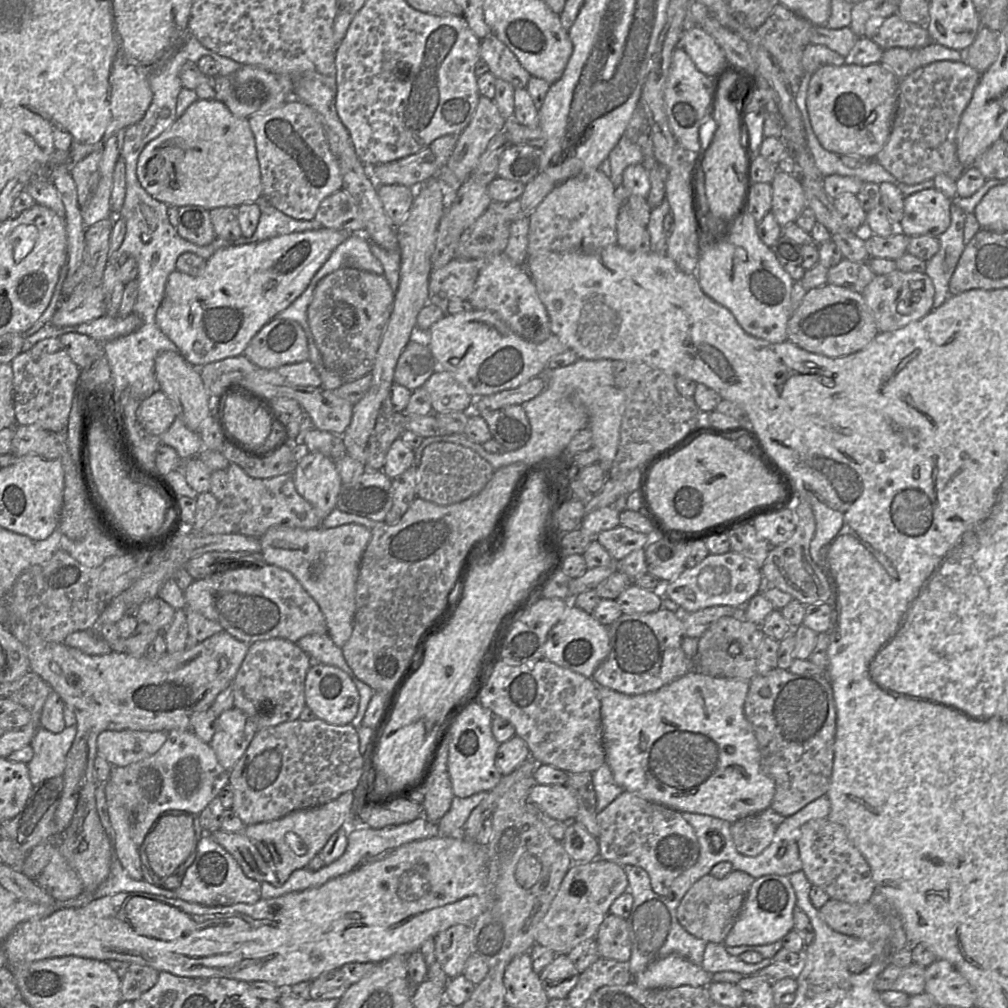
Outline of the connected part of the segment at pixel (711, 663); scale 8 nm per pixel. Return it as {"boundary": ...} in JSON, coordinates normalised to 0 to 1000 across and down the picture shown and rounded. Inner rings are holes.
{"boundary":[[[719,611],[704,620],[698,629],[692,633],[692,646],[689,654],[689,665],[706,672],[737,674],[744,676],[751,669],[751,653],[754,639],[759,632],[755,620],[741,615],[733,615]],[[726,638],[734,641],[734,648],[724,650],[722,643]]]}

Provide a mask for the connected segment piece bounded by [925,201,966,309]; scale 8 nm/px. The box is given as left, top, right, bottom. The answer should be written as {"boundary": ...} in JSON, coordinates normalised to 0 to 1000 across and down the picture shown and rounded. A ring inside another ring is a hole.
{"boundary":[[[943,199],[942,223],[931,234],[931,250],[919,260],[918,271],[924,276],[928,287],[926,307],[933,305],[941,295],[941,280],[957,246],[957,218],[958,210]]]}

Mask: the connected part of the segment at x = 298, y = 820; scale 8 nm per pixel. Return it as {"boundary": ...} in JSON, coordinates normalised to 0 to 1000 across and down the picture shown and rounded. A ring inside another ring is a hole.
{"boundary":[[[345,785],[323,798],[294,804],[275,813],[242,819],[236,825],[217,822],[205,828],[233,851],[246,871],[278,880],[293,863],[305,860],[332,825],[354,816],[350,813],[350,793],[350,786]]]}

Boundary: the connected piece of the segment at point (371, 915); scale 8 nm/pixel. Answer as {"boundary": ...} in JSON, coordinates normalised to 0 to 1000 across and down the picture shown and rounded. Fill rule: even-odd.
{"boundary":[[[435,828],[414,833],[389,843],[380,849],[365,853],[349,864],[330,871],[322,877],[301,884],[289,885],[275,891],[259,891],[252,897],[235,896],[228,899],[207,900],[174,891],[162,890],[165,895],[139,890],[138,885],[118,885],[113,888],[93,892],[80,900],[63,901],[52,907],[19,917],[4,933],[2,939],[9,960],[48,950],[77,948],[99,953],[118,952],[129,956],[149,958],[157,964],[168,964],[175,968],[188,970],[226,970],[245,975],[263,973],[274,979],[291,978],[300,973],[310,973],[319,965],[337,961],[350,954],[377,955],[392,946],[406,947],[415,943],[422,933],[453,917],[468,918],[469,915],[488,897],[488,882],[483,872],[483,846],[480,838],[461,831]]]}

